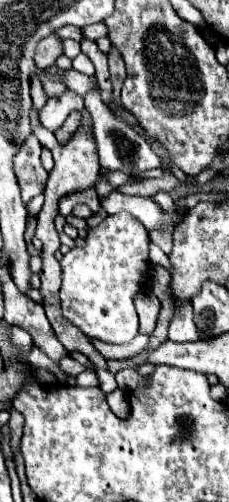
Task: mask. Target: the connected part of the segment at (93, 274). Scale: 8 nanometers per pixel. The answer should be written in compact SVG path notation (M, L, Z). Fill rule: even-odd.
M119 212L119 214L107 216L99 226L89 228L83 248L71 248L61 260L63 316L69 322L73 322L83 334L87 334L91 338L99 338L109 344L129 344L139 334L135 296L141 294L147 286L149 266L151 266L151 262L149 262L149 230L143 228L143 224L129 212Z

